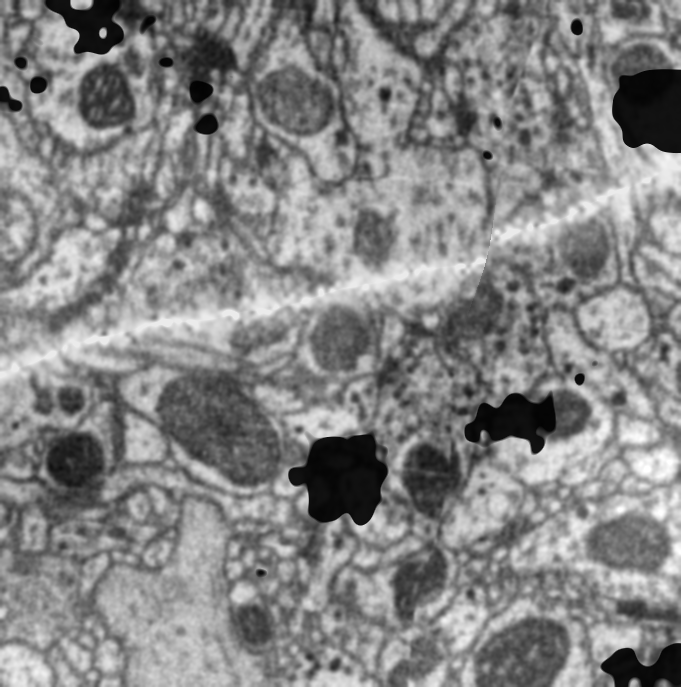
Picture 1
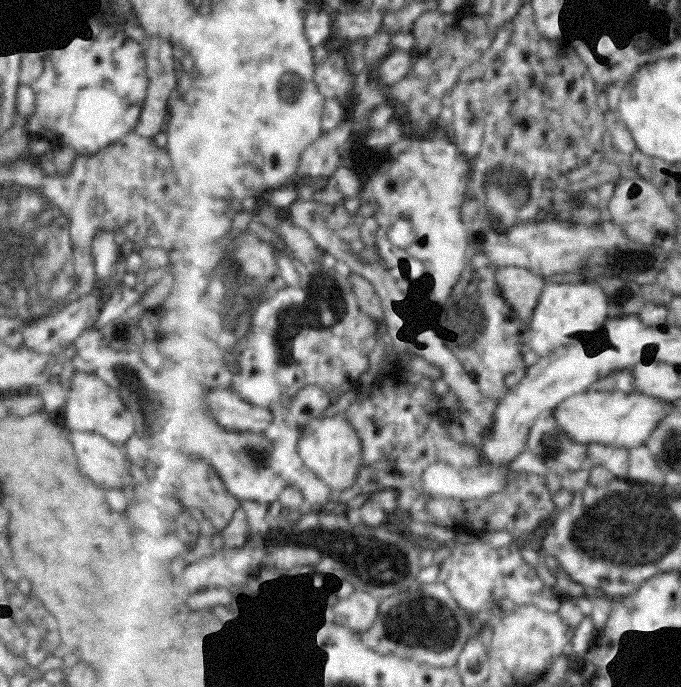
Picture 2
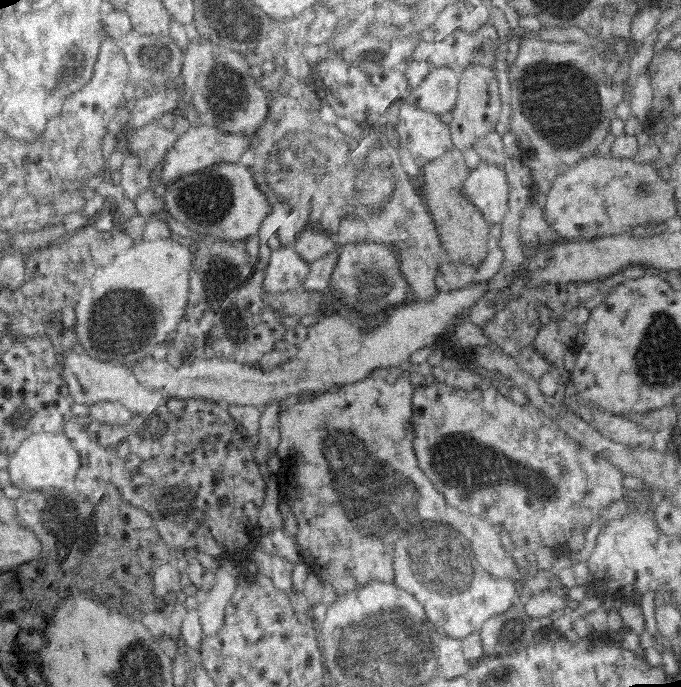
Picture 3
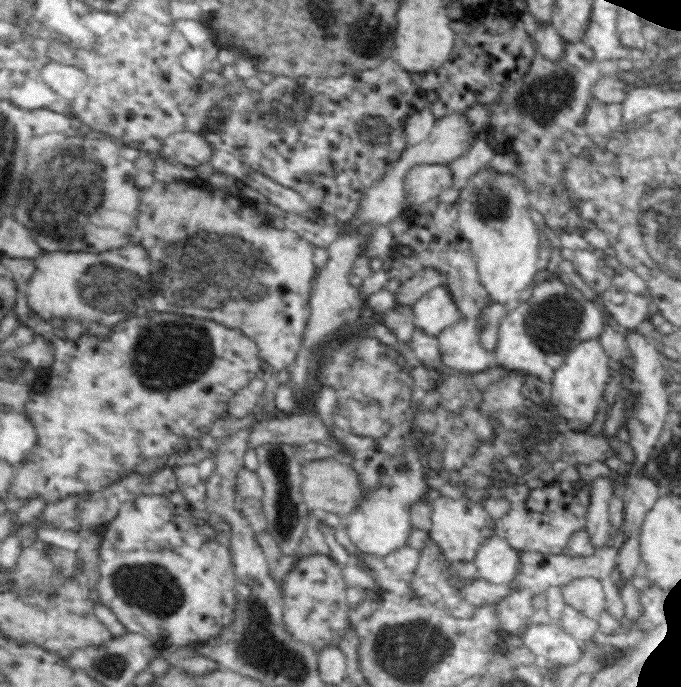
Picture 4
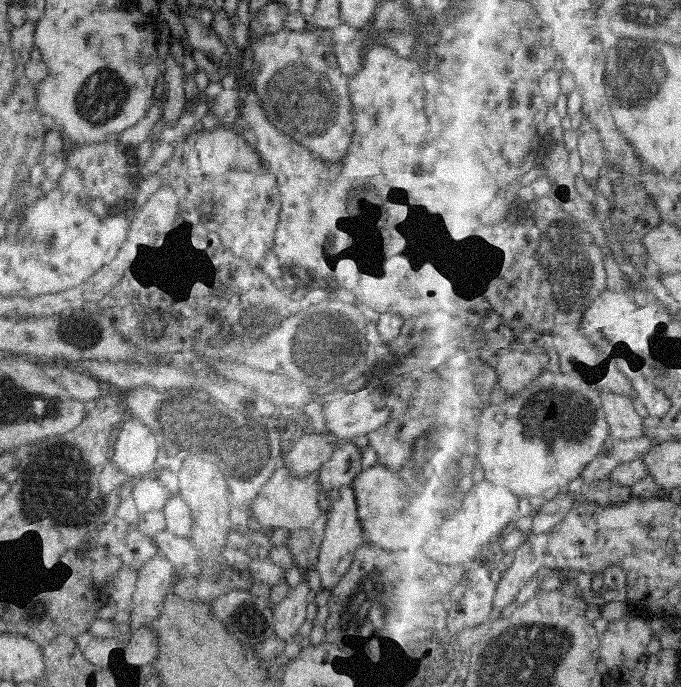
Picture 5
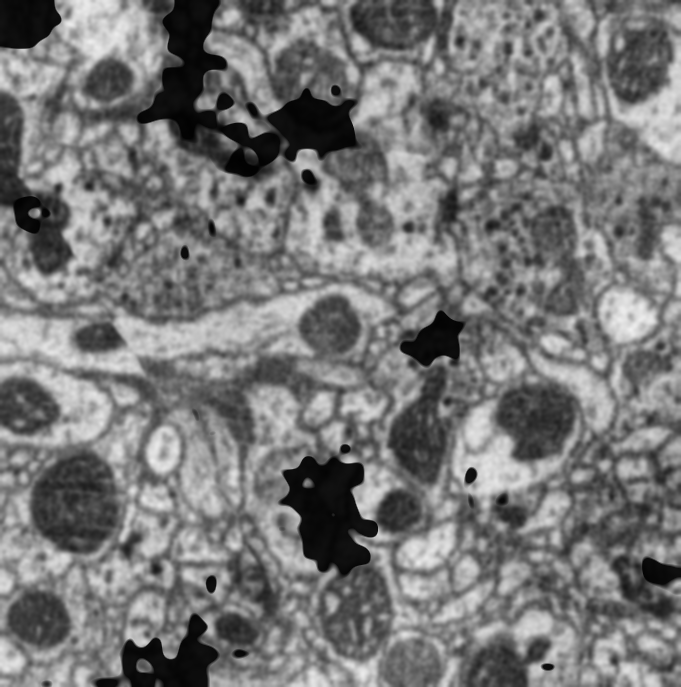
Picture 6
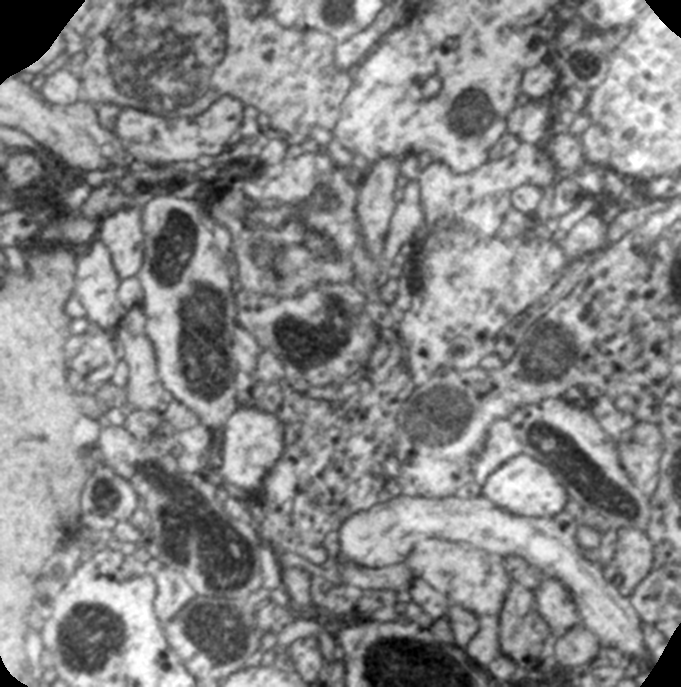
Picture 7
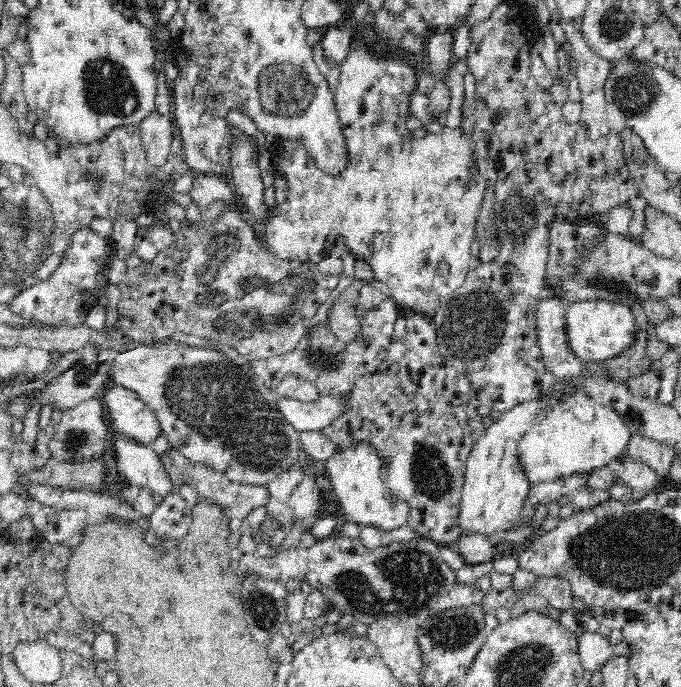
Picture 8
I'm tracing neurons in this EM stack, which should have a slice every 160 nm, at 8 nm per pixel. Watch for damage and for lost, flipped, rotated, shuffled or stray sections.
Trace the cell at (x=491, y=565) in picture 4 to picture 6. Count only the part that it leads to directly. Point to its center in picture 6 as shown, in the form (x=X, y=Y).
(x=190, y=545)

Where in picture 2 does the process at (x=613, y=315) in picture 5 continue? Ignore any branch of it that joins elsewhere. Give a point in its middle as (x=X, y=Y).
(x=566, y=313)

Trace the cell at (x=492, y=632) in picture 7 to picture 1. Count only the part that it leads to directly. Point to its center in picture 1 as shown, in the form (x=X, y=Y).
(x=632, y=432)

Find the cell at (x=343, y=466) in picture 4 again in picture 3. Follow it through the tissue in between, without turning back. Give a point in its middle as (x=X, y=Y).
(x=463, y=232)

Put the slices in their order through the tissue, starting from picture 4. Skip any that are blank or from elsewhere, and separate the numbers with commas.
4, 3, 6, 5, 1, 8, 7, 2

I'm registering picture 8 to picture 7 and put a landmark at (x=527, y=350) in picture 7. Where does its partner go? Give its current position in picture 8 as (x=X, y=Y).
(x=499, y=224)

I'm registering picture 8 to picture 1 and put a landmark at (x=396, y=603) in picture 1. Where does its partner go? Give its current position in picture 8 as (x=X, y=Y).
(x=402, y=590)

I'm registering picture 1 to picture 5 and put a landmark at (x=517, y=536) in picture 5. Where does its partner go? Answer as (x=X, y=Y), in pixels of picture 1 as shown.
(x=516, y=533)

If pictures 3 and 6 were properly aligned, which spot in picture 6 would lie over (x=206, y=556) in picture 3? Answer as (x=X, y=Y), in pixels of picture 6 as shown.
(x=536, y=160)

